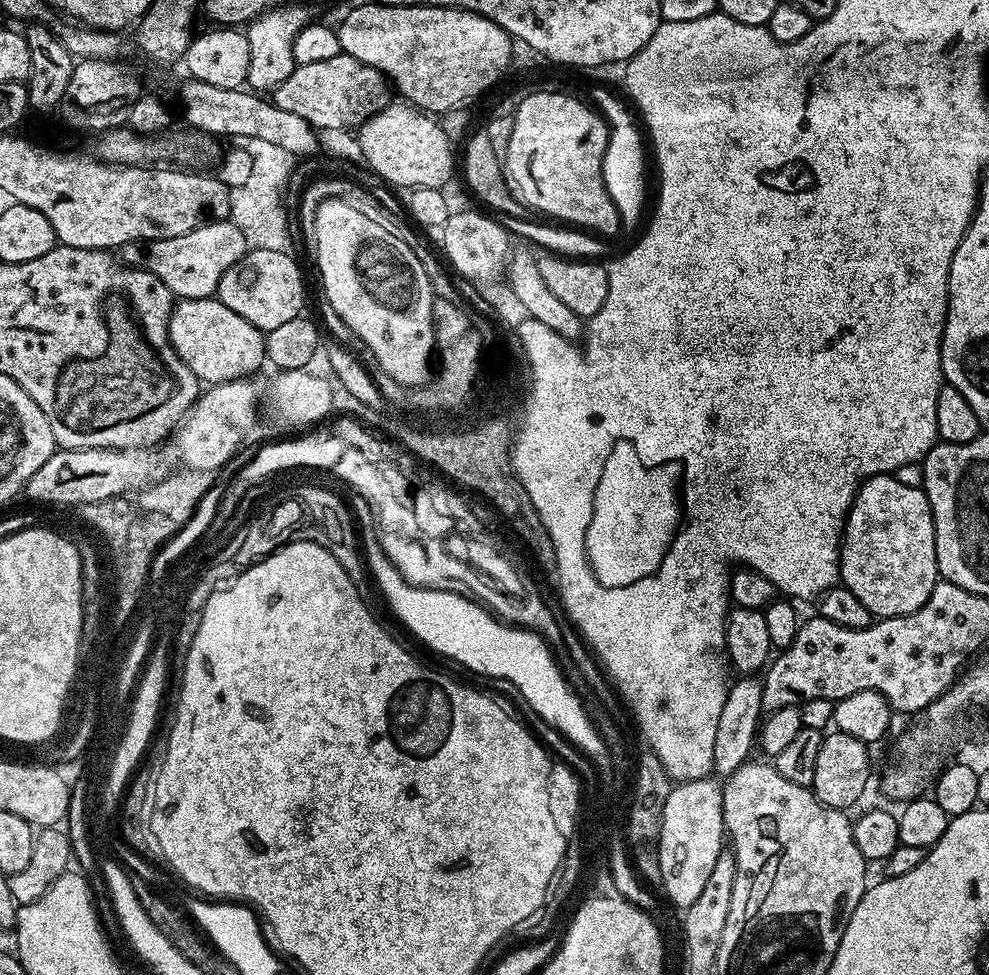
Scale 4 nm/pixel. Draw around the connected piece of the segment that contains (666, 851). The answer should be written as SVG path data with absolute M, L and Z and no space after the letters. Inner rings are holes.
M705 778L677 783L662 806L660 823L660 884L672 904L686 910L702 894L714 862L726 848L724 831L724 789L721 781Z

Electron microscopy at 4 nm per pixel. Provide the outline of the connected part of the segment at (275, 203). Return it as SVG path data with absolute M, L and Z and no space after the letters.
M234 134L228 136L226 142L230 148L242 149L252 158L252 173L250 173L246 186L229 189L229 220L242 230L247 249L271 250L290 254L294 248L294 241L288 234L288 223L283 209L283 195L288 187L289 178L296 170L297 157L290 154L288 150L283 150L282 146L273 145L263 141L262 138Z

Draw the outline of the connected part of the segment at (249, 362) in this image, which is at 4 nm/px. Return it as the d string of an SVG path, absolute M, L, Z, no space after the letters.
M218 298L180 300L172 309L168 337L178 358L182 358L182 362L208 386L251 377L251 372L258 371L260 364L265 363L265 333L246 322L242 314L234 314L234 310Z

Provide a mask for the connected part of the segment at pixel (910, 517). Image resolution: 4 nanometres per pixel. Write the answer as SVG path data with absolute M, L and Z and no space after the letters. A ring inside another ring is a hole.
M885 474L883 476L870 476L861 484L856 492L856 497L852 500L852 508L848 512L848 518L844 522L844 531L840 541L840 580L843 587L849 588L854 594L854 598L859 598L862 606L872 612L873 617L883 618L885 616L908 616L914 610L918 610L930 598L934 586L938 583L938 573L936 571L936 531L934 530L934 518L930 510L928 495L923 487L912 484L903 484L896 480L895 475Z

